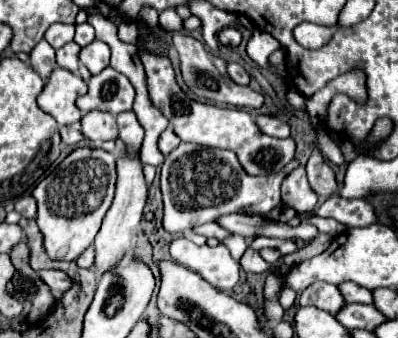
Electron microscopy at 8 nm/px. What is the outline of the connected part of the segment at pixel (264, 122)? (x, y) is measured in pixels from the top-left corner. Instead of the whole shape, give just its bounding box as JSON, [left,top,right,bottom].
[256,115,290,139]

